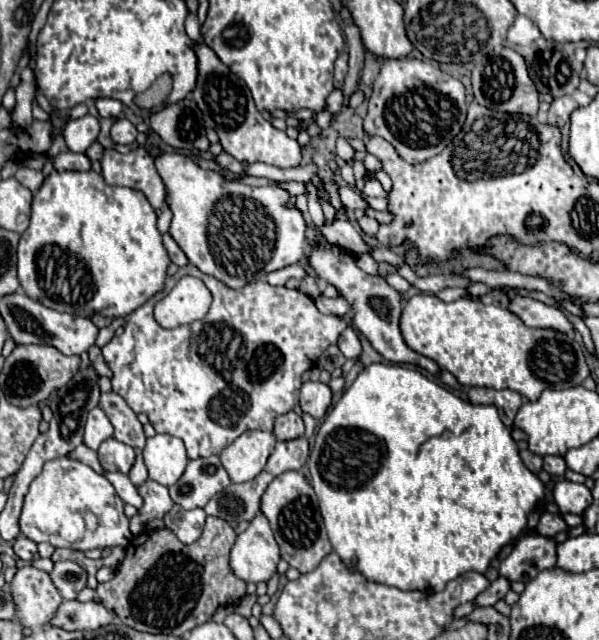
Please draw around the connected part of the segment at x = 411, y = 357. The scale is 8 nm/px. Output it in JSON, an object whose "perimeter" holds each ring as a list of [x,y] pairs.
{"perimeter":[[[321,237],[323,247],[313,249],[311,253],[311,265],[317,271],[319,279],[331,283],[337,287],[337,291],[351,303],[353,309],[353,325],[369,339],[369,343],[391,363],[409,363],[419,365],[421,369],[427,369],[433,375],[439,375],[439,365],[407,347],[407,343],[401,337],[399,331],[399,317],[401,317],[401,295],[385,283],[383,277],[367,275],[355,265],[355,257],[347,253],[343,247],[327,243],[325,237]]]}

